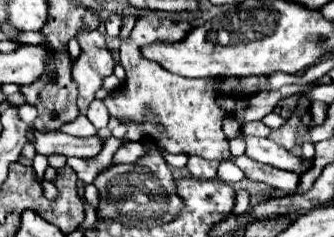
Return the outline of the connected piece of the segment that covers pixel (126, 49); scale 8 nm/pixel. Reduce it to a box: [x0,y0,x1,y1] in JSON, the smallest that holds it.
[103,16,269,160]

